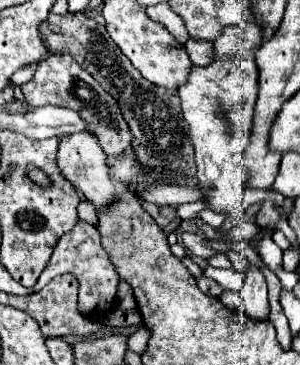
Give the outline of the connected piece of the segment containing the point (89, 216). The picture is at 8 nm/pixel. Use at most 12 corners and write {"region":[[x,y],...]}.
{"region":[[90,201],[78,205],[78,215],[82,221],[96,225],[96,209]]}

